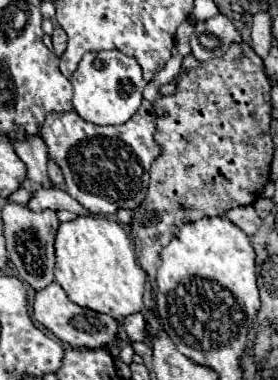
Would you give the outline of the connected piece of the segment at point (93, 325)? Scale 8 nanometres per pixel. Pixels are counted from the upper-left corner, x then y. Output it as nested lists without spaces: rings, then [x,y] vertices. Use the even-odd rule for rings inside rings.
[[[54,281],[48,287],[36,291],[34,299],[34,319],[42,323],[48,331],[52,331],[60,341],[72,345],[72,347],[86,347],[86,349],[96,349],[108,343],[114,343],[114,337],[118,333],[118,323],[110,315],[102,315],[96,311],[88,309],[88,317],[84,315],[84,309],[76,303],[72,303],[66,295],[66,291]]]

